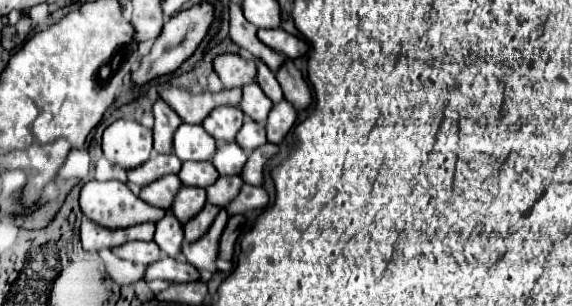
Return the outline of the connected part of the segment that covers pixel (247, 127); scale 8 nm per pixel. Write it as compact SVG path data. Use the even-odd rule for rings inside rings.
M245 118L245 124L237 134L237 144L243 146L243 150L249 154L251 150L261 146L263 142L267 142L265 128L261 124L257 124L257 122L251 122L251 118Z

